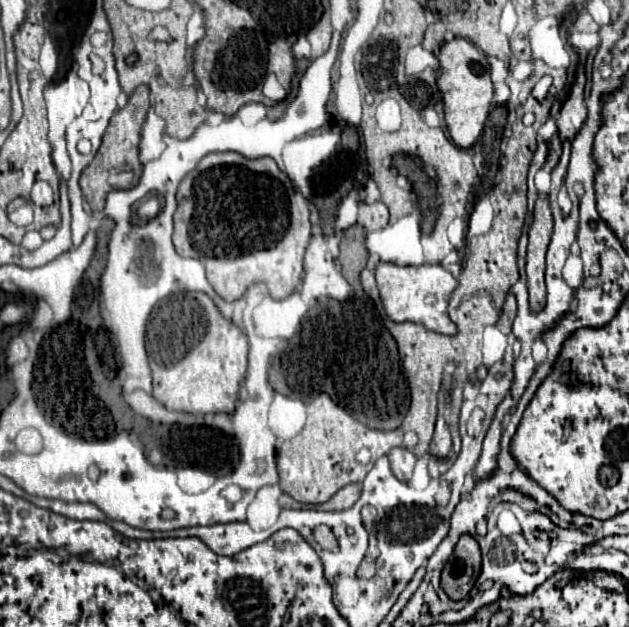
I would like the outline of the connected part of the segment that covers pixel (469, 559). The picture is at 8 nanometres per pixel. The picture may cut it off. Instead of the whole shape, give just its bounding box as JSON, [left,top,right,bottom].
[442,537,482,601]

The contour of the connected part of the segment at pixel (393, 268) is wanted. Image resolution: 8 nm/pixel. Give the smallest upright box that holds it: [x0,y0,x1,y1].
[376,263,458,335]

